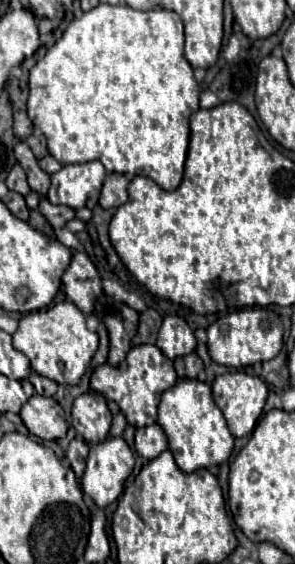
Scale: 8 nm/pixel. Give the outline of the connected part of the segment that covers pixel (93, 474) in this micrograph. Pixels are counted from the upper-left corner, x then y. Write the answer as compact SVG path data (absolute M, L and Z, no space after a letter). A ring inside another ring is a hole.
M107 437L103 443L91 445L89 457L87 457L87 467L85 467L85 473L81 477L83 493L89 495L97 507L105 509L109 503L113 503L121 495L125 479L133 471L133 465L135 465L133 451L129 449L129 445L123 437Z

